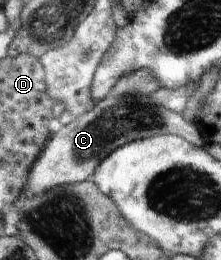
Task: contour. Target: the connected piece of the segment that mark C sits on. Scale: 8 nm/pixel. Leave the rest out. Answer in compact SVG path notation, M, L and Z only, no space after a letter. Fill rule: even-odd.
M132 94L122 98L106 97L74 117L69 124L58 126L48 147L41 153L41 159L33 165L27 187L34 195L40 195L46 189L91 181L98 163L117 147L134 140L166 134L180 136L196 147L205 146L202 133L192 122L186 121L179 113L158 107L148 96Z

